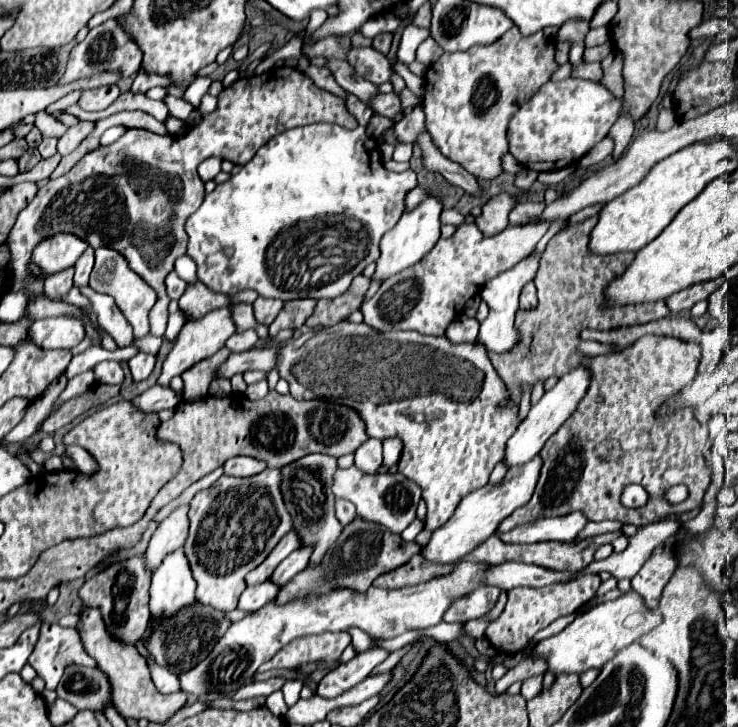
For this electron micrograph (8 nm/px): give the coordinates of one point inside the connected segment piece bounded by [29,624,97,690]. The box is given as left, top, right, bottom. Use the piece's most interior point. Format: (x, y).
(57, 647)

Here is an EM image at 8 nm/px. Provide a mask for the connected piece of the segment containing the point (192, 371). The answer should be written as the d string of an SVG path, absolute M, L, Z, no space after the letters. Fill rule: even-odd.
M221 348L219 352L201 360L201 364L195 364L193 368L189 368L189 372L181 376L185 382L185 400L201 400L201 396L207 396L207 388L215 378L217 368L227 360L229 354L229 348Z

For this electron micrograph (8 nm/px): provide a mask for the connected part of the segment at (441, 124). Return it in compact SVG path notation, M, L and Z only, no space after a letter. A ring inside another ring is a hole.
M513 26L509 32L505 32L505 36L501 36L501 40L489 46L473 46L465 52L443 54L425 72L425 96L421 100L421 108L425 112L425 128L431 134L435 146L449 160L459 162L479 182L493 180L503 172L501 158L509 148L505 136L509 120L519 110L519 106L549 80L555 68L559 66L555 64L553 38L547 38L543 32L537 32L533 36L521 36L517 26Z

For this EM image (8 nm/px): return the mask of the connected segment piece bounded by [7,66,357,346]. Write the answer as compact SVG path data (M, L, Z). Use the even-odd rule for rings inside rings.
M281 66L271 68L261 76L237 80L229 88L223 88L219 94L217 110L207 114L199 126L191 128L181 138L159 136L147 130L127 130L115 144L99 146L85 154L65 176L49 180L39 188L29 206L19 212L17 222L9 234L7 244L11 248L11 291L35 292L35 298L29 304L25 316L33 316L37 320L47 316L73 314L85 322L87 336L93 338L93 344L101 346L97 330L89 326L89 320L75 306L63 302L53 304L49 298L45 298L41 280L25 282L27 262L33 248L43 238L49 238L57 232L69 232L93 248L107 246L121 252L129 260L129 266L149 286L155 288L157 302L149 314L149 322L151 334L163 336L167 328L167 306L171 302L165 290L165 278L173 270L173 262L185 254L185 222L205 198L205 188L197 174L197 166L209 156L218 156L243 166L273 136L313 122L333 122L349 130L357 126L357 120L347 112L343 98L317 88L303 72Z

